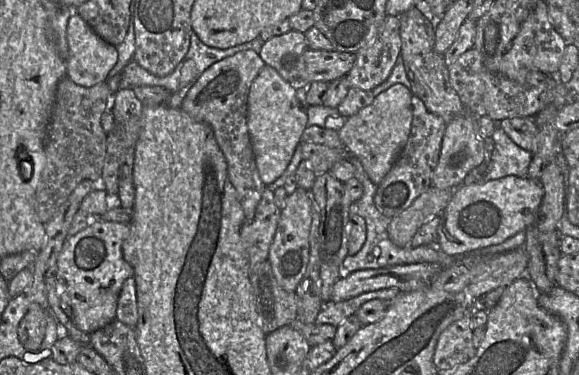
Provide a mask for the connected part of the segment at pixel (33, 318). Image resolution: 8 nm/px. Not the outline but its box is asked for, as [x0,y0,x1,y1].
[18,303,48,352]

